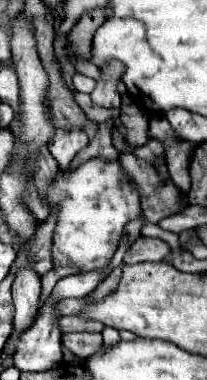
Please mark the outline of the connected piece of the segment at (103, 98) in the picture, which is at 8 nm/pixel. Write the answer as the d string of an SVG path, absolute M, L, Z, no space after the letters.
M110 64L110 68L102 70L102 80L98 80L92 96L92 102L102 108L120 108L120 96L116 92L118 72L122 72L122 64Z

